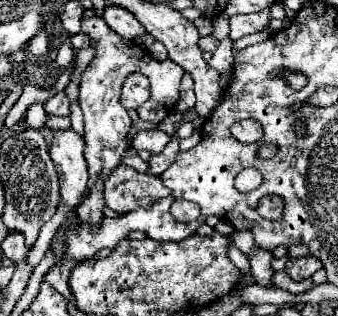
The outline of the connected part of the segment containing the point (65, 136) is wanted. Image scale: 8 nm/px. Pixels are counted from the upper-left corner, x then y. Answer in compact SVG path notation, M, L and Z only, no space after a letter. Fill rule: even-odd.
M67 129L67 131L53 131L53 143L51 143L49 153L51 153L51 159L53 159L55 169L57 169L57 175L59 175L61 205L57 207L57 213L53 215L53 219L43 225L35 247L27 253L27 261L31 263L31 267L37 267L37 265L39 265L39 261L43 259L45 251L47 251L49 245L51 245L51 239L53 239L55 231L61 227L61 223L63 223L71 213L75 213L75 209L77 209L79 203L83 201L83 195L85 195L85 191L87 191L87 181L89 181L89 175L87 175L87 161L85 161L85 157L83 157L83 149L85 149L85 141L83 141L83 137L79 137L73 129Z

